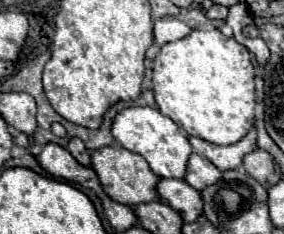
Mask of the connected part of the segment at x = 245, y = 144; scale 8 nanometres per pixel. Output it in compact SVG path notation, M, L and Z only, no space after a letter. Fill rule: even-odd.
M252 126L250 132L240 142L230 144L230 146L216 146L216 144L210 144L202 138L192 138L192 136L190 136L190 144L192 144L196 154L208 158L216 168L226 172L230 168L240 168L246 152L254 150L254 146L256 146L256 128Z

